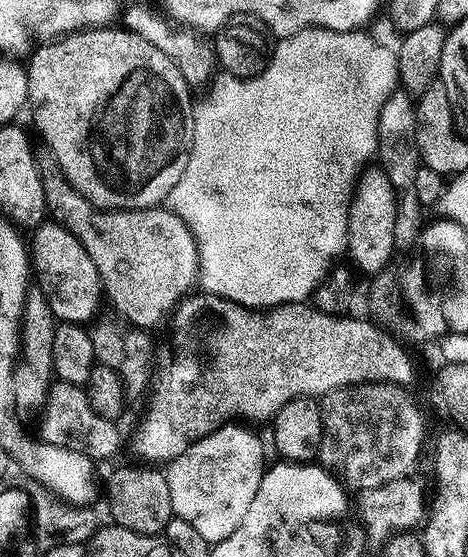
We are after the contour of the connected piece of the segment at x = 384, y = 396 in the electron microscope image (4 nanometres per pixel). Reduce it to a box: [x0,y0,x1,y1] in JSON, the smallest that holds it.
[318,385,424,492]

